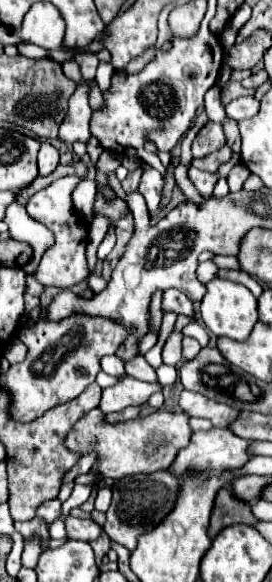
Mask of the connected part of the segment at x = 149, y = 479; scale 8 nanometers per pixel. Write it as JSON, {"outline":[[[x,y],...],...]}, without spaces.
{"outline":[[[159,470],[153,474],[135,474],[117,480],[113,486],[113,502],[107,510],[107,522],[103,526],[105,534],[113,542],[133,552],[137,546],[137,538],[161,524],[163,518],[175,508],[179,500],[179,488],[181,480],[175,478],[169,470]]]}

